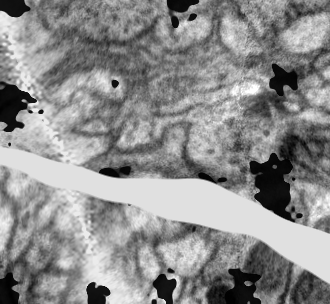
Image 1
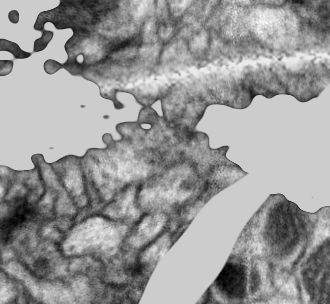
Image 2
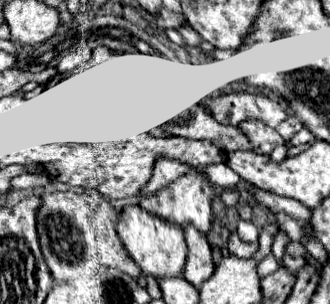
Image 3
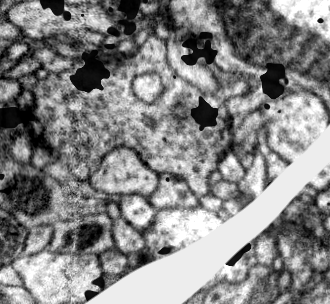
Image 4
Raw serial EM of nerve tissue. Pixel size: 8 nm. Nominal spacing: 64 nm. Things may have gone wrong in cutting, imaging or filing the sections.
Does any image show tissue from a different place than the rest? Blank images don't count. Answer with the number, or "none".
none

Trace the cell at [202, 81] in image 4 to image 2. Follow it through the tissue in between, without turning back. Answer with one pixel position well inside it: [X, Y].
[150, 47]

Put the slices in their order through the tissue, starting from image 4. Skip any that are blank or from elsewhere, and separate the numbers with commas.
4, 2, 3, 1

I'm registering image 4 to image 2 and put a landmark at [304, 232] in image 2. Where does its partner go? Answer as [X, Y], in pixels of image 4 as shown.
[17, 208]

